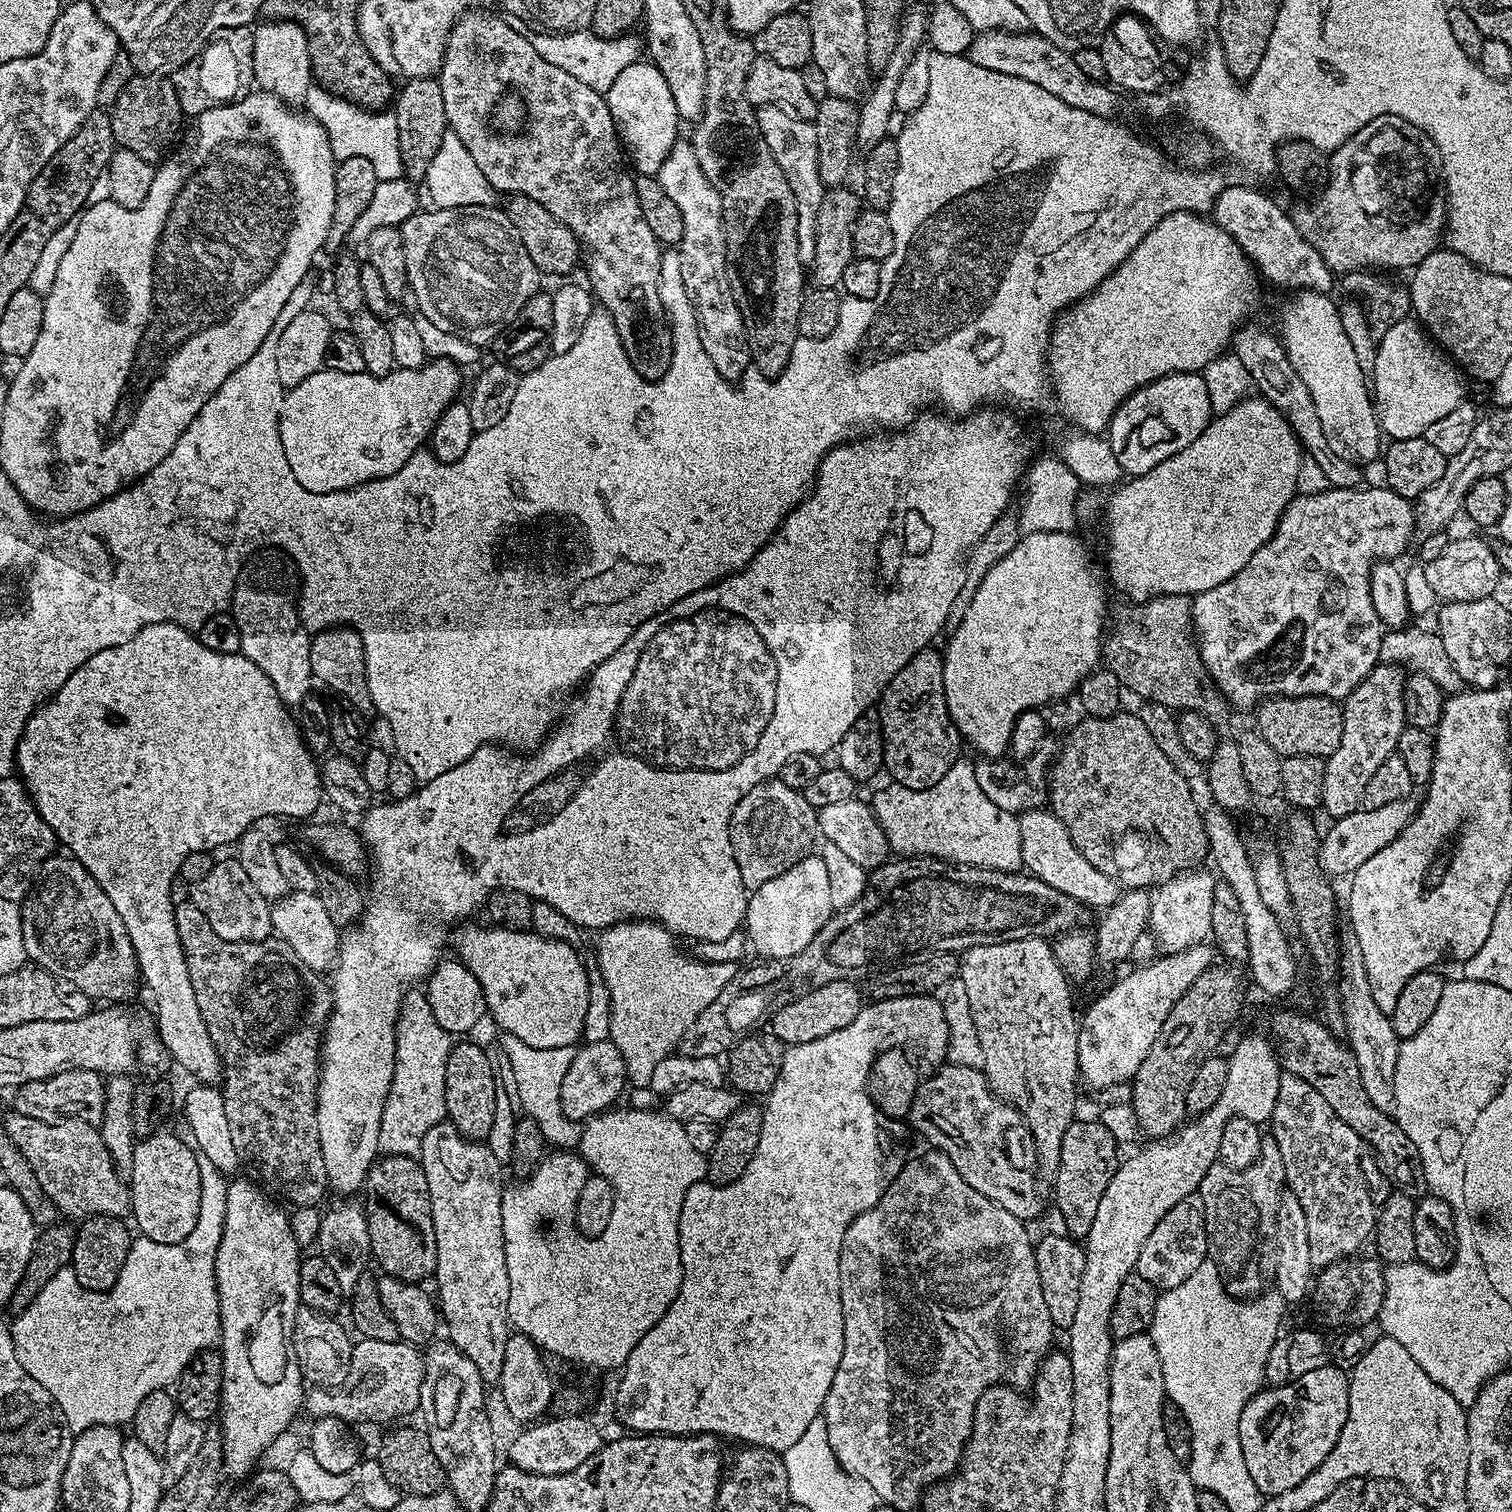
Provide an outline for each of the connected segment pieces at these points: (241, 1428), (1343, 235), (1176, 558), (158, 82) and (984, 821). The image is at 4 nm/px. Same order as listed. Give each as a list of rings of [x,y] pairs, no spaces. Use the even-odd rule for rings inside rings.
[[[233,1179],[228,1185],[226,1222],[216,1255],[216,1289],[220,1303],[218,1348],[222,1353],[224,1375],[218,1427],[224,1440],[224,1471],[229,1477],[239,1478],[247,1477],[261,1463],[264,1448],[270,1446],[274,1438],[293,1427],[292,1419],[301,1415],[306,1399],[306,1381],[292,1345],[294,1318],[302,1306],[298,1290],[302,1251],[296,1245],[287,1214],[259,1183],[248,1180]]]
[[[1401,116],[1374,118],[1370,122],[1366,122],[1366,126],[1362,126],[1362,130],[1358,130],[1358,134],[1354,134],[1346,142],[1342,142],[1342,146],[1338,146],[1327,161],[1326,183],[1323,185],[1320,194],[1321,196],[1317,200],[1312,200],[1309,204],[1298,205],[1296,212],[1294,211],[1294,219],[1298,230],[1306,238],[1306,242],[1310,242],[1310,246],[1314,246],[1314,250],[1318,250],[1318,254],[1322,256],[1322,262],[1334,274],[1359,272],[1361,270],[1384,270],[1380,268],[1411,270],[1422,262],[1422,258],[1426,258],[1431,252],[1437,251],[1436,239],[1439,236],[1441,239],[1446,228],[1448,201],[1444,190],[1444,158],[1440,154],[1440,148],[1428,137],[1427,132],[1423,132],[1418,126],[1414,126],[1410,122],[1406,122],[1406,118]]]
[[[1245,398],[1239,404],[1235,404],[1229,412],[1219,413],[1208,423],[1206,430],[1202,430],[1202,434],[1198,434],[1198,438],[1194,438],[1194,442],[1190,442],[1190,446],[1186,446],[1186,450],[1178,450],[1178,454],[1166,458],[1166,462],[1154,466],[1154,470],[1150,470],[1146,474],[1131,477],[1127,481],[1129,484],[1122,485],[1109,498],[1108,504],[1106,500],[1108,556],[1112,559],[1112,584],[1118,591],[1125,592],[1130,598],[1129,601],[1143,602],[1154,596],[1194,598],[1199,592],[1214,590],[1214,586],[1222,586],[1222,582],[1226,582],[1226,578],[1234,578],[1234,574],[1238,574],[1238,570],[1242,570],[1242,566],[1246,566],[1246,562],[1250,562],[1250,558],[1254,558],[1255,552],[1274,534],[1286,506],[1292,501],[1293,496],[1297,495],[1296,483],[1298,482],[1298,466],[1302,459],[1302,449],[1300,440],[1286,422],[1284,415],[1267,400],[1252,399]]]
[[[139,74],[133,76],[130,82],[126,82],[111,113],[117,145],[126,150],[134,150],[138,158],[153,162],[163,161],[173,151],[177,143],[176,135],[180,132],[180,123],[185,123],[186,120],[171,79]]]
[[[961,758],[934,782],[934,786],[914,790],[895,782],[889,783],[889,788],[884,788],[876,797],[870,800],[871,810],[877,818],[885,836],[888,839],[888,847],[893,853],[904,858],[917,856],[931,856],[937,860],[946,860],[953,864],[969,864],[979,868],[990,870],[1002,870],[1003,872],[1018,872],[1024,868],[1022,858],[1022,834],[1020,833],[1020,821],[1013,813],[1006,810],[998,810],[986,794],[982,794],[982,786],[978,786],[978,778],[974,776],[975,763],[970,759]],[[946,812],[960,812],[962,816],[950,816],[954,822],[954,828],[950,828],[950,838],[946,838]]]

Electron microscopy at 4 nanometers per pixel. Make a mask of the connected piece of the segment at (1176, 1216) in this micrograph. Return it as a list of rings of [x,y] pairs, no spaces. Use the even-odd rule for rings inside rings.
[[[1199,1193],[1188,1195],[1158,1222],[1154,1232],[1146,1238],[1136,1263],[1137,1275],[1146,1278],[1157,1289],[1167,1290],[1180,1286],[1198,1267],[1208,1260],[1205,1207]]]

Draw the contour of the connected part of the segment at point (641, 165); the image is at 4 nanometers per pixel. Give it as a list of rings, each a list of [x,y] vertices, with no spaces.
[[[637,62],[626,66],[622,74],[618,75],[606,93],[606,99],[623,147],[630,160],[632,155],[636,163],[635,171],[642,176],[656,176],[662,162],[666,162],[670,150],[678,142],[676,127],[682,124],[666,78],[662,78],[655,64]]]

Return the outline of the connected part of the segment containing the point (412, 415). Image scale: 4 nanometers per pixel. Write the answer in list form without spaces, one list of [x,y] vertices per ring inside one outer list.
[[[433,359],[431,362],[425,363],[423,368],[396,368],[388,376],[372,376],[365,371],[358,374],[338,374],[327,370],[310,374],[310,378],[306,378],[306,382],[298,382],[298,386],[285,391],[280,406],[280,441],[282,450],[286,450],[286,462],[290,462],[290,470],[294,470],[294,478],[298,478],[298,482],[302,482],[302,486],[306,490],[326,494],[327,492],[345,492],[348,488],[356,488],[360,484],[378,478],[386,478],[390,474],[402,470],[402,466],[406,466],[410,457],[425,447],[426,441],[432,435],[432,427],[438,422],[438,418],[442,418],[445,410],[459,397],[456,395],[460,392],[460,372],[462,372],[462,368],[459,364],[449,360]]]

